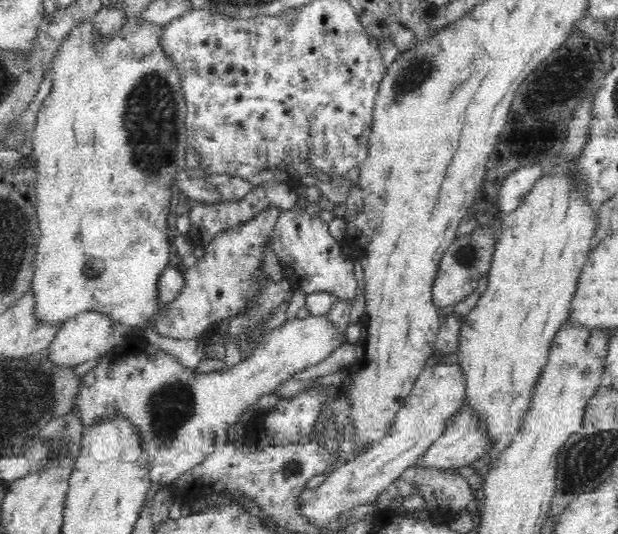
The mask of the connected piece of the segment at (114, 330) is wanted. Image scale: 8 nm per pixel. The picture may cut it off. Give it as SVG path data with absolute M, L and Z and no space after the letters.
M97 310L80 311L78 314L67 318L64 326L58 330L54 342L49 347L49 358L62 365L82 364L87 360L104 355L113 346L120 344L126 337L133 336L133 328L117 323Z

